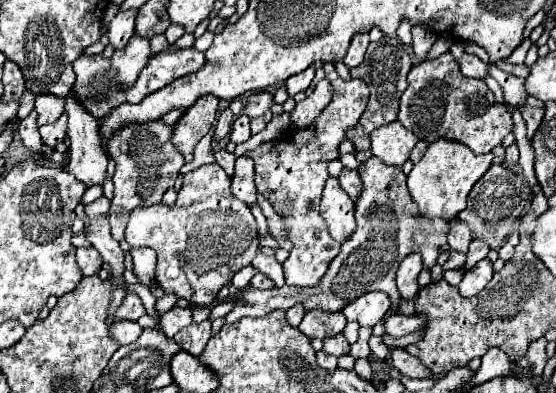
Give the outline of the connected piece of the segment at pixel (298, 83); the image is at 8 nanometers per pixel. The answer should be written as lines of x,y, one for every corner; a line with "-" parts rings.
308,67
306,71
302,71
302,73
296,73
296,75
292,75
292,77
288,77
286,79
286,91
288,91
288,95
290,97
294,97
296,93
300,93
300,91
306,91
308,89
308,85
310,85
310,81
312,81
312,77
314,77
314,67

